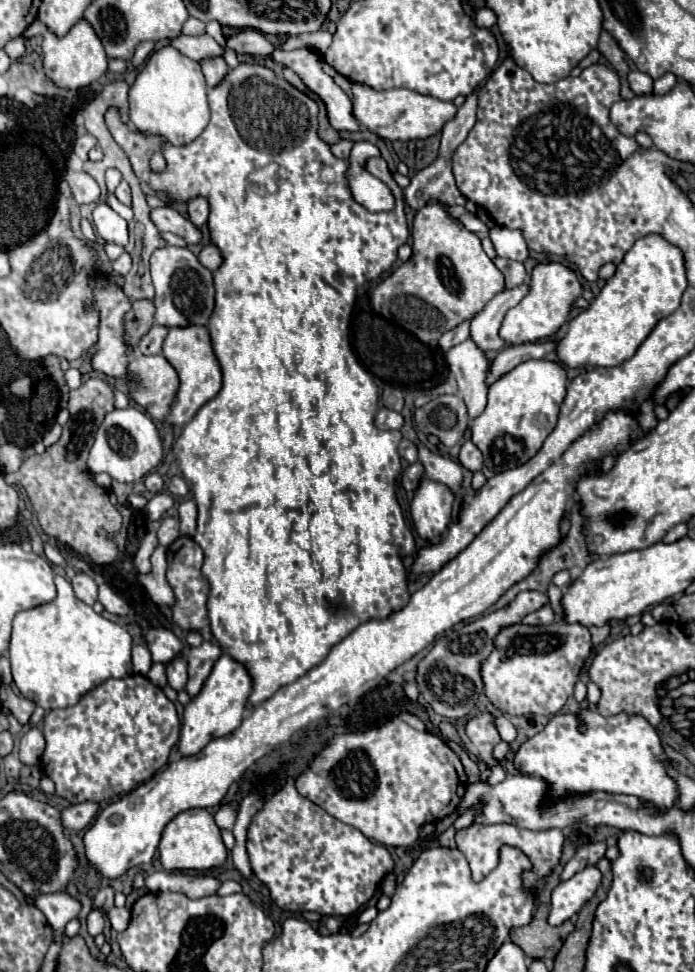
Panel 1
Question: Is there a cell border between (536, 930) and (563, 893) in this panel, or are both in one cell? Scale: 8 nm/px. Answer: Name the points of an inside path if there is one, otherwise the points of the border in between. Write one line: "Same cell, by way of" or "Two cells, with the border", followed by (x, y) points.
Two cells, with the border (548, 906), (548, 922), (552, 926), (561, 926), (564, 922), (567, 922), (568, 920), (574, 920)

